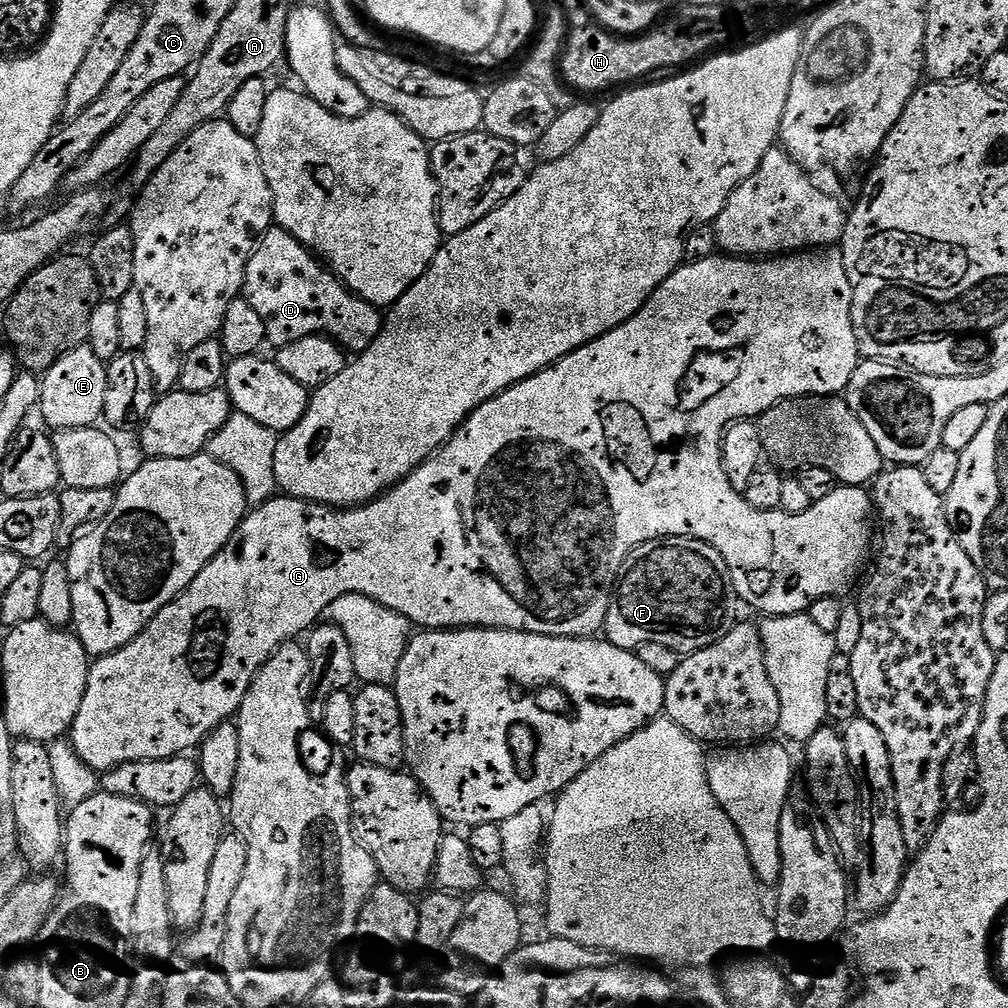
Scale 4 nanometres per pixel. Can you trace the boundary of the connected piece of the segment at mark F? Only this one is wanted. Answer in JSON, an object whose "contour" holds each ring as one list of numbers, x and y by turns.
{"contour":[[663,536,638,545,628,555,602,632,608,643,619,648,635,650,646,642,659,642,661,646,670,646,670,650,678,650,681,657,685,657,706,646,714,646,718,638,726,638,726,634,745,619,744,608,745,597,740,595,732,566,726,562,721,549,689,536]]}

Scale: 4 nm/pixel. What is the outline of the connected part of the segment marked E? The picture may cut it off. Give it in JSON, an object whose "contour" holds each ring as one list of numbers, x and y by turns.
{"contour":[[86,342,71,348,43,373,38,416,49,429,90,428,101,423,106,406,108,365]]}

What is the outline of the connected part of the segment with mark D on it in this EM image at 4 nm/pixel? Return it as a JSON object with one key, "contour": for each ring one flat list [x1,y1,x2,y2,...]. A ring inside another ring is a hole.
{"contour":[[279,226,269,228,260,237,244,275,243,295,247,297,250,306,262,314,262,322,266,322,268,331,267,343,276,344,277,349,285,348,290,342,298,342,298,338,323,334,331,336,349,353,359,354,366,351,380,333,381,309,351,292,335,272,325,267,309,249]]}

